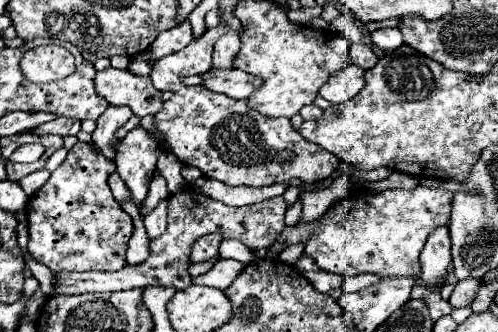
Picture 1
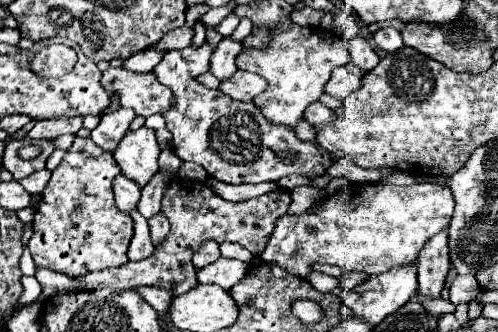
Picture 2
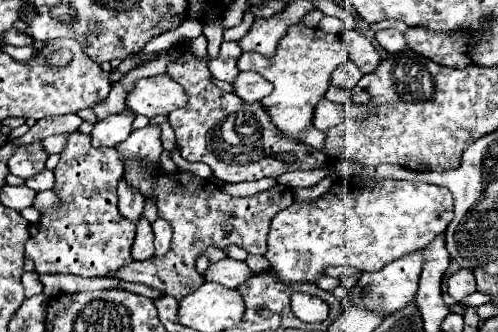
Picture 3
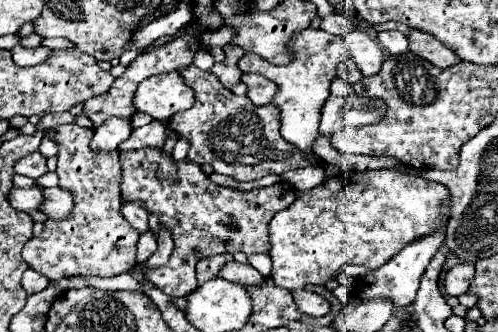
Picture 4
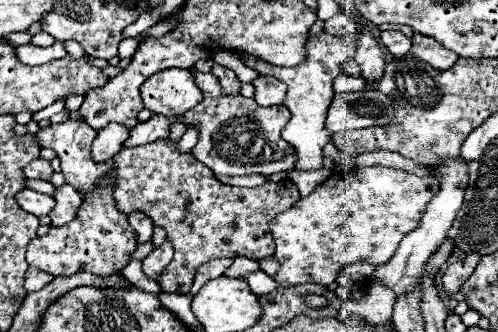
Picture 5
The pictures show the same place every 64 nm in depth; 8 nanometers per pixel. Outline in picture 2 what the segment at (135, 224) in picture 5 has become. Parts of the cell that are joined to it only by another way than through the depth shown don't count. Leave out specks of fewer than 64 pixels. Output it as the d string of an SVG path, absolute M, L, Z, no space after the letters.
M120 174L112 182L112 188L114 188L114 196L116 196L116 206L118 206L120 212L130 214L132 210L138 208L140 186L136 182L132 182L130 178L126 178L124 174Z

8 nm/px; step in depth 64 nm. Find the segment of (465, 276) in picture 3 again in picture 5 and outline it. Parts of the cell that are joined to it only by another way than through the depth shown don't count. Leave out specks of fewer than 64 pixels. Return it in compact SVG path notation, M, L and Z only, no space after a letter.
M472 252L466 256L464 262L454 262L446 268L444 276L442 276L442 284L448 292L458 292L460 290L460 284L464 284L464 280L472 274L472 268L474 264L480 260L480 254Z

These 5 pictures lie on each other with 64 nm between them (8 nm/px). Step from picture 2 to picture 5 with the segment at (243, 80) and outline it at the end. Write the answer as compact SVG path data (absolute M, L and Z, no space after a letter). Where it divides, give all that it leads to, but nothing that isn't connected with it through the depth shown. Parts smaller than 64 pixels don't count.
M262 76L262 78L256 78L252 84L256 86L254 100L260 106L274 106L274 104L278 106L278 104L284 104L286 86L284 86L282 80L272 78L272 76Z

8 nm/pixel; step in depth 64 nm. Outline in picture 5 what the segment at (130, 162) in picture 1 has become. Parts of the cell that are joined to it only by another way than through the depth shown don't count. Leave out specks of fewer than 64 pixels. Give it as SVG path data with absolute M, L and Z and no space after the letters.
M152 116L150 120L140 122L130 130L130 138L126 140L126 146L142 146L142 144L148 144L148 142L154 142L160 138L168 138L168 134L170 134L168 128L170 128L168 118Z

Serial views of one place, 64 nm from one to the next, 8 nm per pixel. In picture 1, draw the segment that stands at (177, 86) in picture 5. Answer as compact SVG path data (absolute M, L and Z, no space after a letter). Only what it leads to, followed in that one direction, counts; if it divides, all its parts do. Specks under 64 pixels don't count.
M106 68L96 74L96 92L112 106L130 106L136 116L160 112L164 106L162 92L154 88L150 76L136 76L130 70Z

